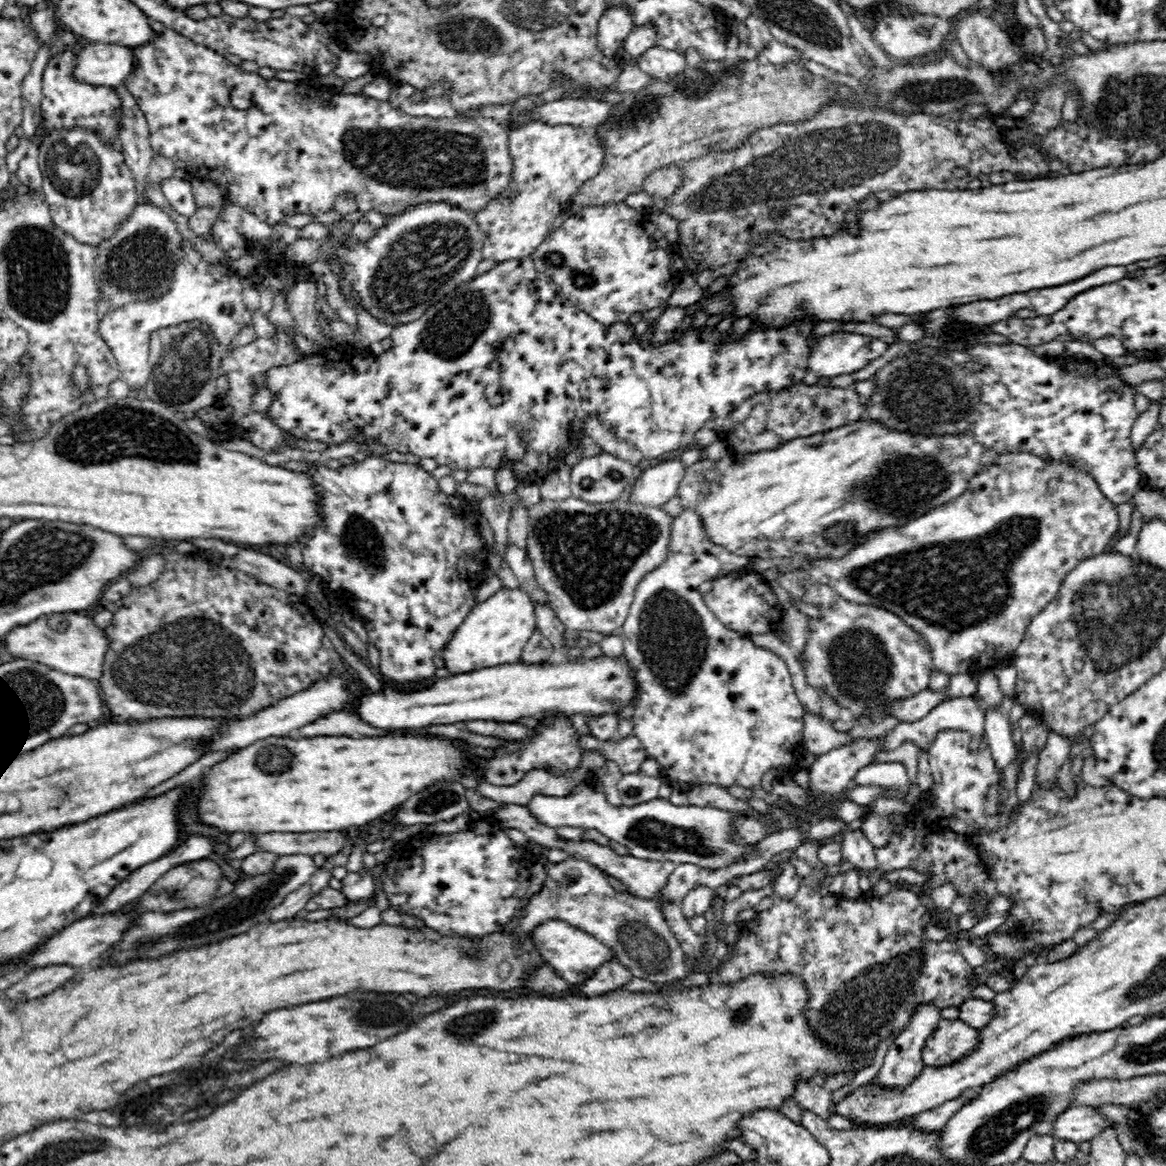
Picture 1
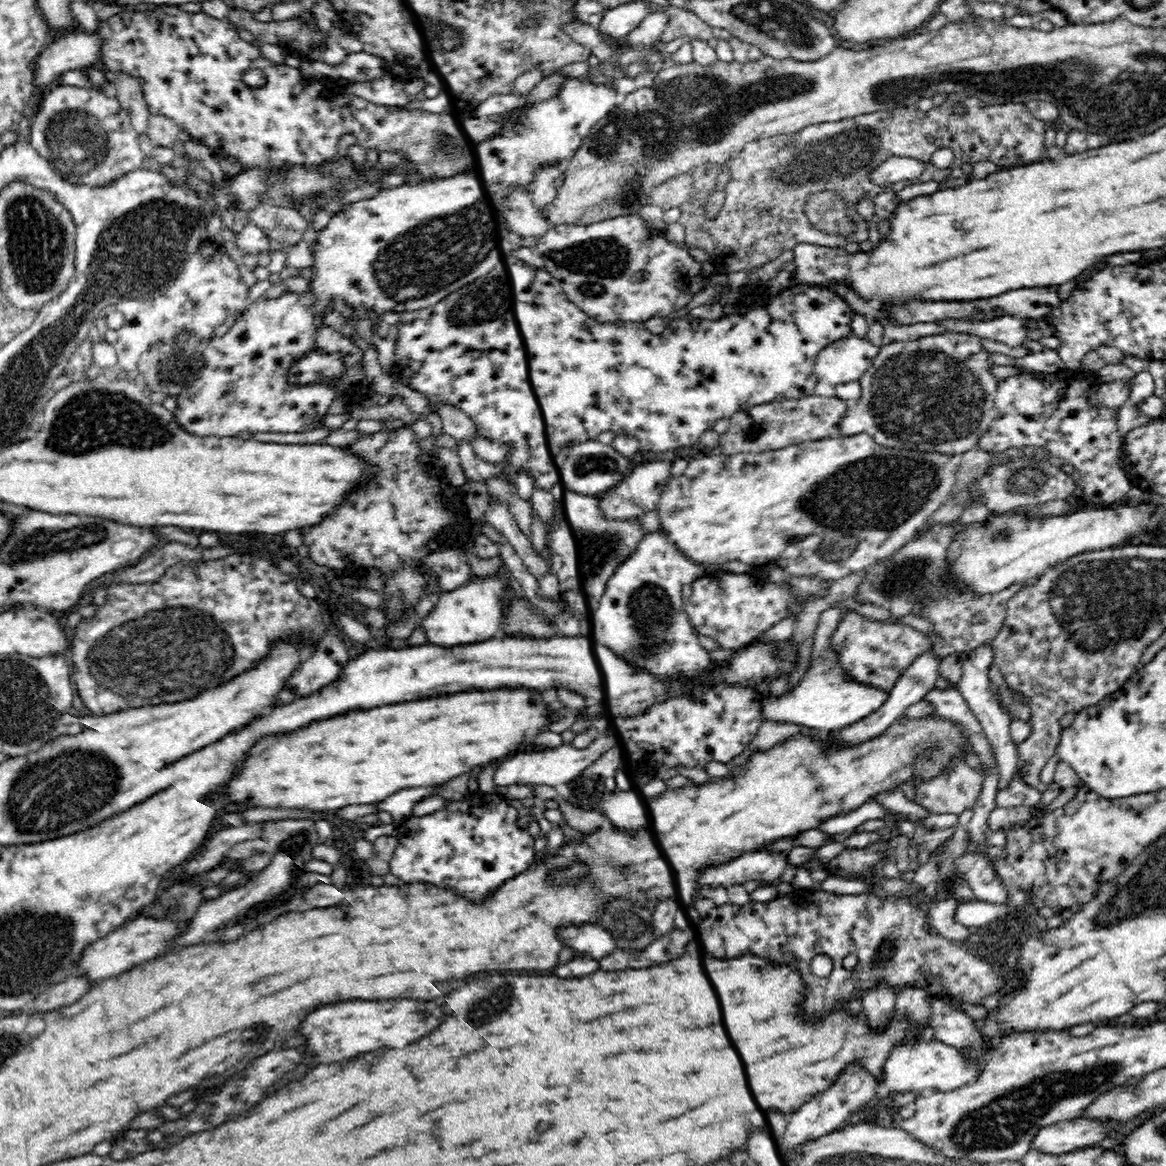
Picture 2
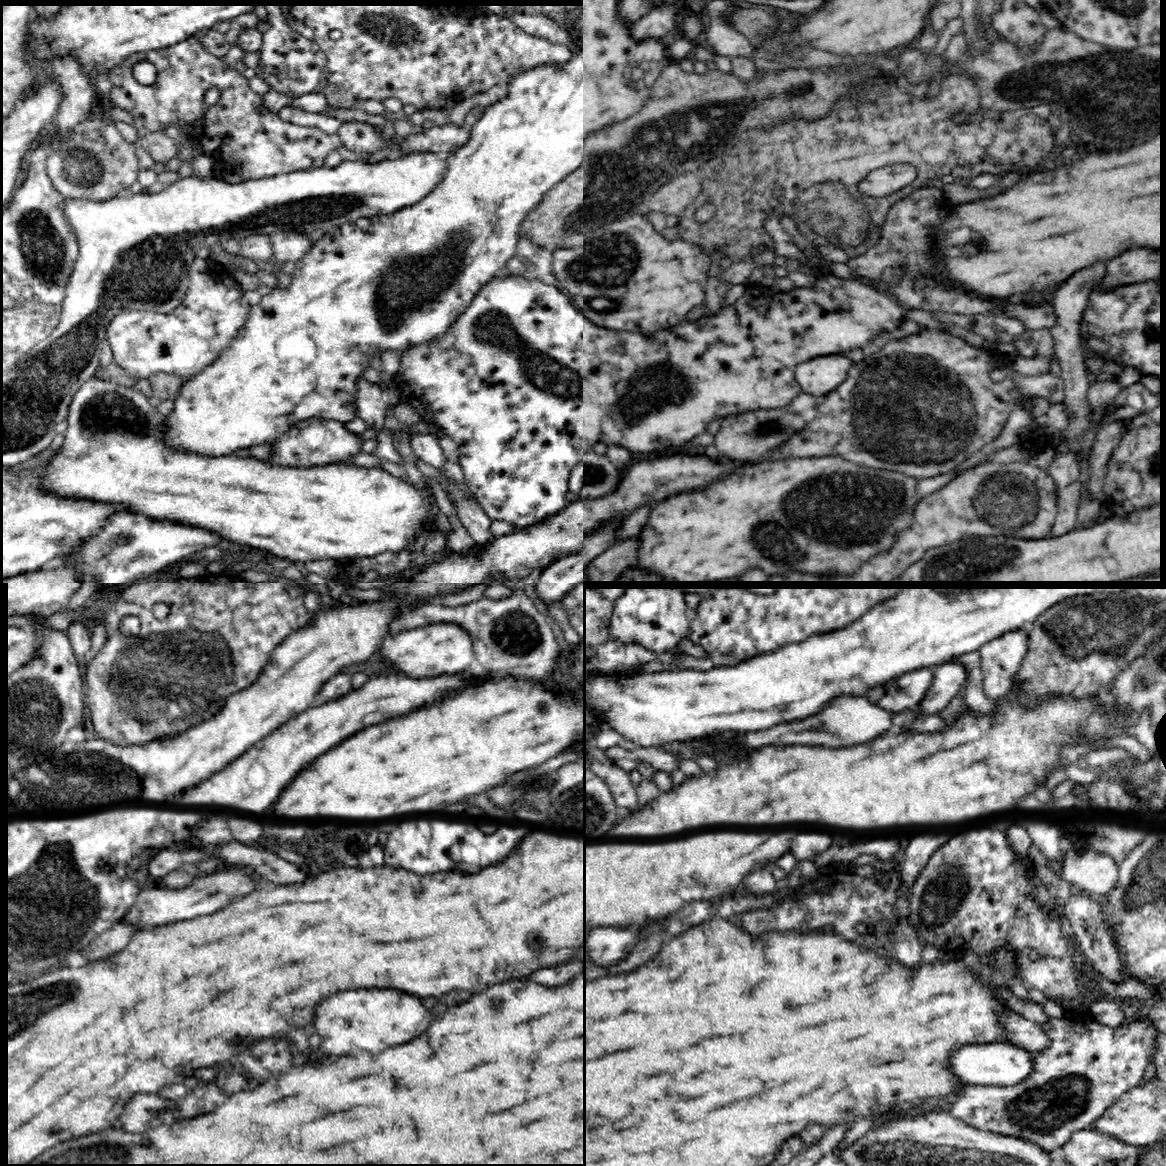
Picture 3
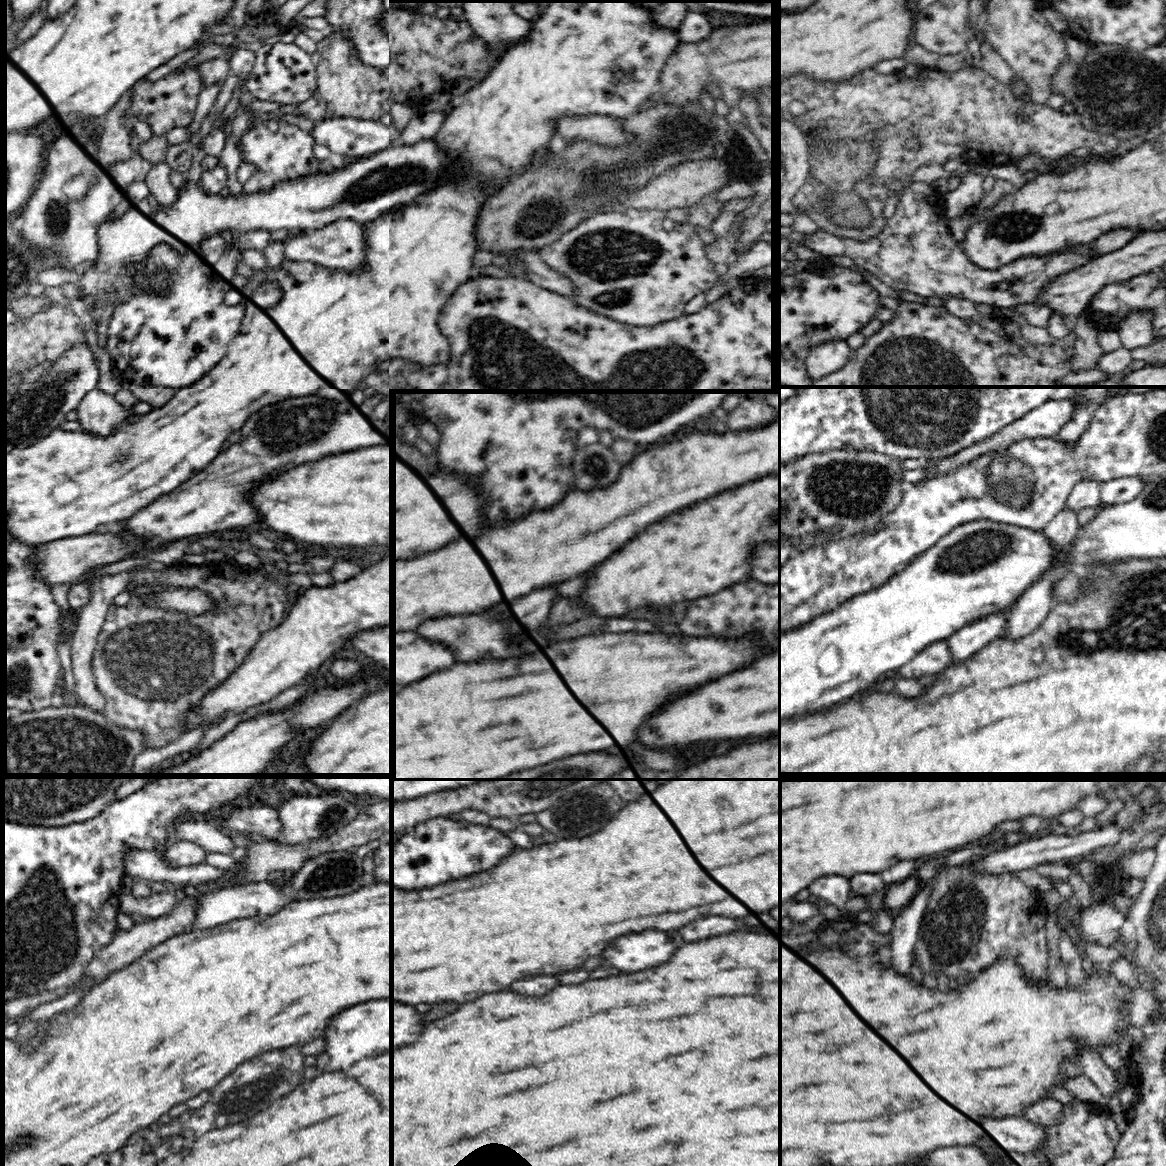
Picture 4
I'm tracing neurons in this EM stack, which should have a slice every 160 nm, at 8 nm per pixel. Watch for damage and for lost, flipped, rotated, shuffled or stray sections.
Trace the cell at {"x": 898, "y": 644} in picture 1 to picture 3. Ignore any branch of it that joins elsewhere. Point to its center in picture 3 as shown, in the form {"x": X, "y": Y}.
{"x": 907, "y": 692}

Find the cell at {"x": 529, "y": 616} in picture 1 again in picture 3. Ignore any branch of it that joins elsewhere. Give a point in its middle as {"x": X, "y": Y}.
{"x": 437, "y": 650}

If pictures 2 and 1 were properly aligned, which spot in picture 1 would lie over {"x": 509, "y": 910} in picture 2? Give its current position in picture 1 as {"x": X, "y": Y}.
{"x": 506, "y": 927}

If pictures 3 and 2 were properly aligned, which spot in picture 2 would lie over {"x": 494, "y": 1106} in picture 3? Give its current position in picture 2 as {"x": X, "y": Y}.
{"x": 507, "y": 1102}

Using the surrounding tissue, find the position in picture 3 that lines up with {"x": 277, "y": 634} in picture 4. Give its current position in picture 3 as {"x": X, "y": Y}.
{"x": 286, "y": 651}

